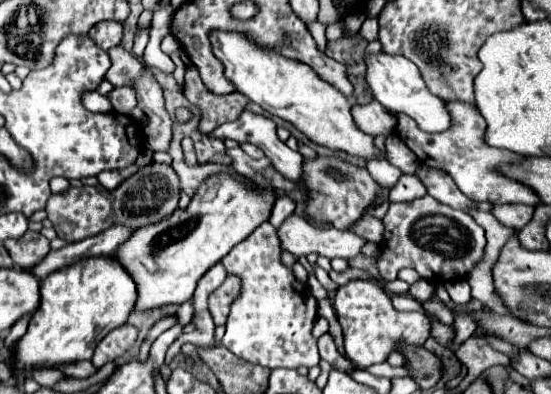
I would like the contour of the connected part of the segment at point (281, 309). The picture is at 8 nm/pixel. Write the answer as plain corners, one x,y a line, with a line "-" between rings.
263,222
259,228
255,228
243,242
239,242
221,262
225,268
233,268
235,274
243,276
243,288
241,296
231,304
231,312
227,318
227,332
221,340
225,348
229,348
233,354
239,358
251,362
251,364
261,364
267,368
299,368
299,366
315,366
319,362
319,350
317,350
317,338
313,336
313,324
317,318
317,300
309,292
309,286
299,282
291,268
283,266
279,260
281,246
277,238
277,230
269,224

